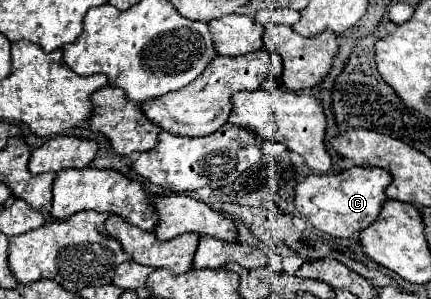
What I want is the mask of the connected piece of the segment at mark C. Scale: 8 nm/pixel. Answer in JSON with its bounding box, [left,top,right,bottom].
[295,166,391,238]

